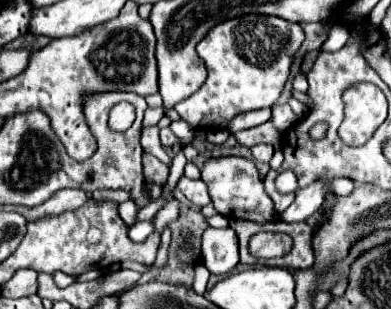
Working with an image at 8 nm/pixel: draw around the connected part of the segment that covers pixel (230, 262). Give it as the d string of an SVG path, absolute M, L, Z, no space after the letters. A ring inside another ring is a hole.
M206 228L202 234L202 264L212 274L228 274L238 264L238 240L232 228Z

